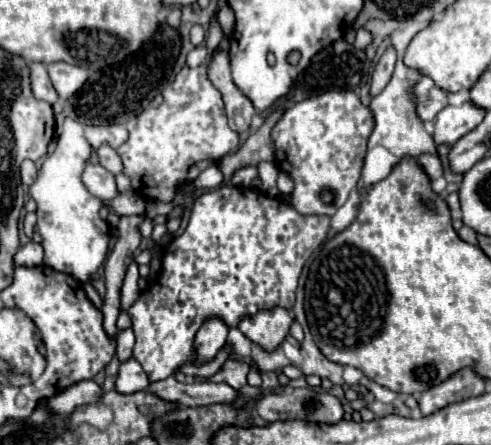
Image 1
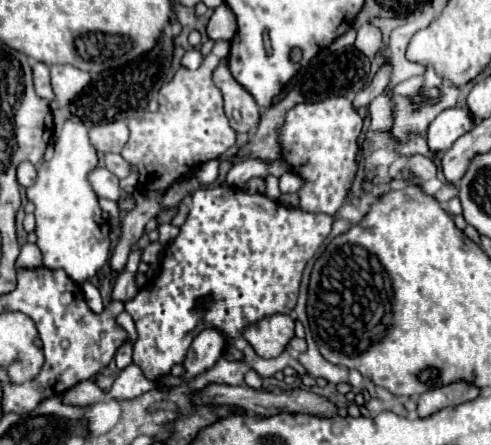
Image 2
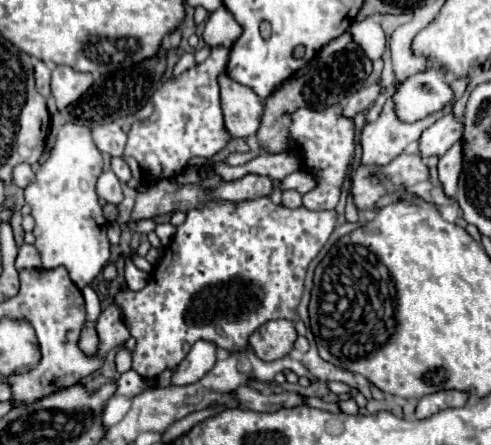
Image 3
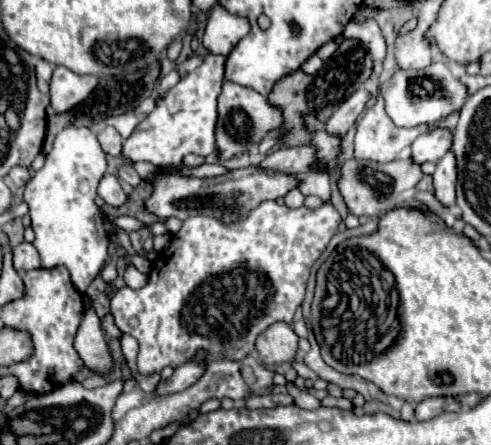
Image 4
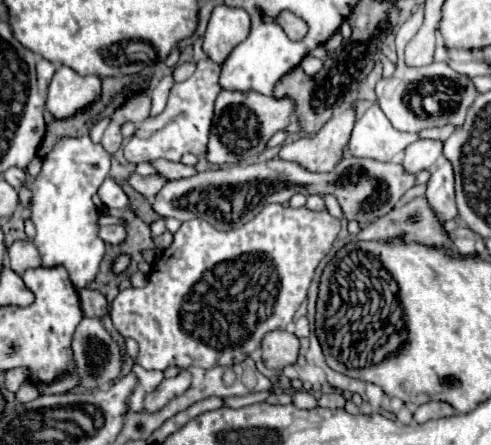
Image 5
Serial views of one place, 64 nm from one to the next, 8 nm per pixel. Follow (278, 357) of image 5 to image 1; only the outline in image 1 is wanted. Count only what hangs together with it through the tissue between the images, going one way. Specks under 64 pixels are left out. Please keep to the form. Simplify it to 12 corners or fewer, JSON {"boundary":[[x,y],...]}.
{"boundary":[[272,308],[244,318],[248,340],[274,352],[288,336],[292,316]]}

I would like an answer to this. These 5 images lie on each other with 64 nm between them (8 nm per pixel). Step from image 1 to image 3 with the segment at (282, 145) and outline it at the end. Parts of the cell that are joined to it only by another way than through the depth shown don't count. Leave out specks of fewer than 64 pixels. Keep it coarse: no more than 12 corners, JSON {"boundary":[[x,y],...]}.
{"boundary":[[336,106],[300,108],[290,128],[317,186],[308,210],[333,210],[354,152]]}

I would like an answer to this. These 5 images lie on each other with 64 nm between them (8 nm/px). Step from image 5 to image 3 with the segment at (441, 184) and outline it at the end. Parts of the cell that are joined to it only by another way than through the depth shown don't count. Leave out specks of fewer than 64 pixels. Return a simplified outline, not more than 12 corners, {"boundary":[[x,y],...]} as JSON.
{"boundary":[[462,144],[438,162],[438,180],[448,198],[456,196]]}

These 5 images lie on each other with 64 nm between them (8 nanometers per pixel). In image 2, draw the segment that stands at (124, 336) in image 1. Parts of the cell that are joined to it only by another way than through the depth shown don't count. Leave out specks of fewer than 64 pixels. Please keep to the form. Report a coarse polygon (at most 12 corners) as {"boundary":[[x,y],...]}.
{"boundary":[[124,342],[114,360],[118,369],[132,364],[133,343]]}

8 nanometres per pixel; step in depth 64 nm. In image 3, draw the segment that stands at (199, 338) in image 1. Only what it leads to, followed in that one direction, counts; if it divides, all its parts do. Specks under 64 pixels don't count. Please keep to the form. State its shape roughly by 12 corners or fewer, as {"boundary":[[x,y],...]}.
{"boundary":[[196,342],[172,376],[172,386],[194,384],[216,362],[216,346]]}

